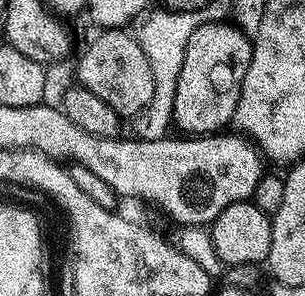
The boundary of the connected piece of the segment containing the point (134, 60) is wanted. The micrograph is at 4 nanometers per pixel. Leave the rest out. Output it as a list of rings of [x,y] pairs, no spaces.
[[[102,29],[78,59],[77,82],[87,87],[100,101],[108,101],[119,117],[136,117],[152,101],[152,65],[144,57],[144,49],[126,29]]]

